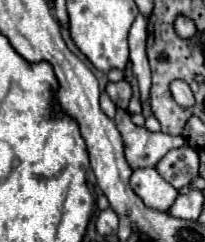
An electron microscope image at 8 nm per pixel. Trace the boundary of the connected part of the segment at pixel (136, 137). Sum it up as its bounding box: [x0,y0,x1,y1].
[114,108,186,170]

